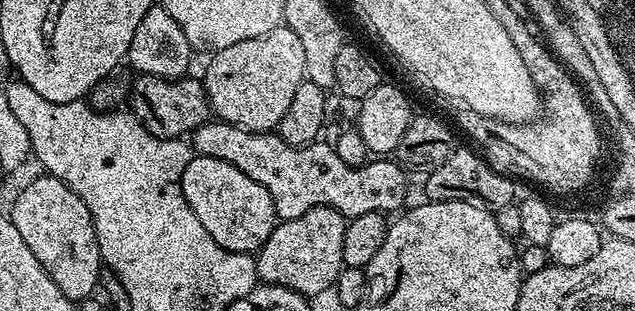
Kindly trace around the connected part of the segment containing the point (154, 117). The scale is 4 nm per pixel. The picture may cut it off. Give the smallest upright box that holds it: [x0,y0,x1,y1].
[127,73,210,138]

